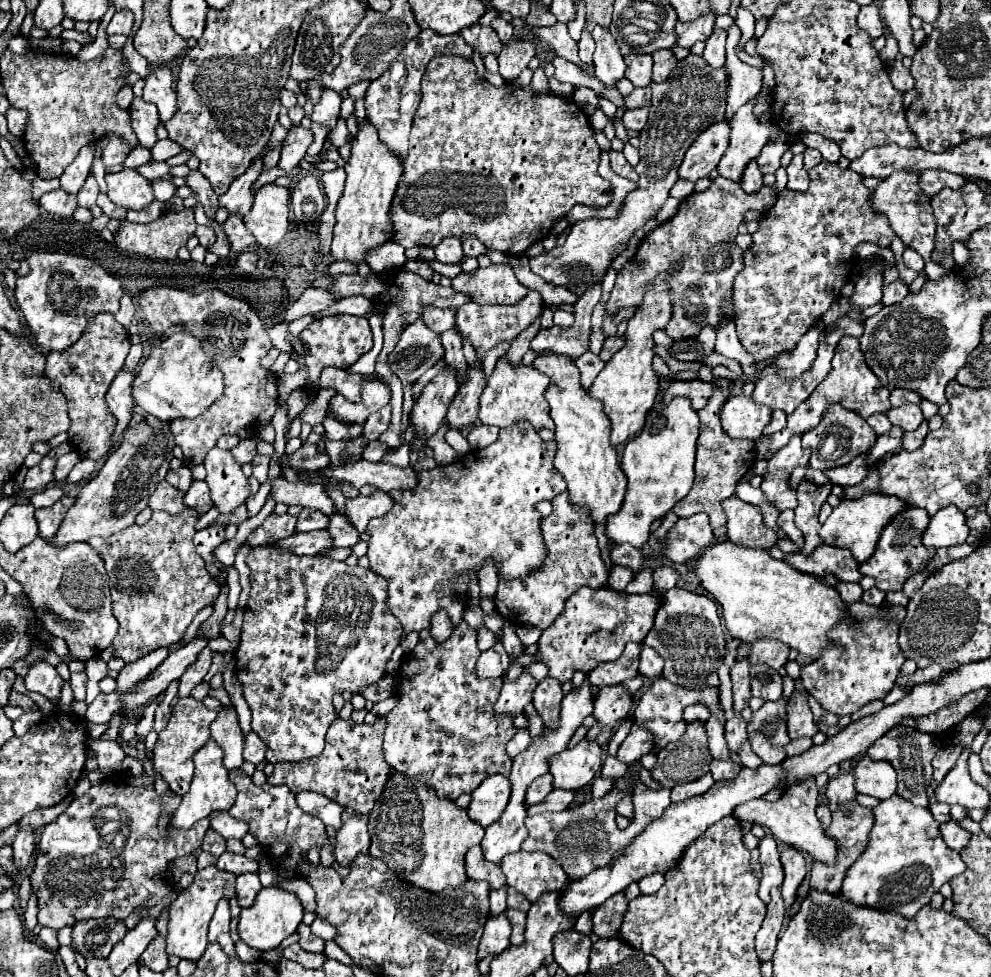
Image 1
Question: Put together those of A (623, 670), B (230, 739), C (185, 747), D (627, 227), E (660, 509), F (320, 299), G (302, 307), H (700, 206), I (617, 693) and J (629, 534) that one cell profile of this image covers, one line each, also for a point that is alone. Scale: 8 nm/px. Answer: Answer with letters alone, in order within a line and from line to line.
A
B
C
D
E J
F G
H
I

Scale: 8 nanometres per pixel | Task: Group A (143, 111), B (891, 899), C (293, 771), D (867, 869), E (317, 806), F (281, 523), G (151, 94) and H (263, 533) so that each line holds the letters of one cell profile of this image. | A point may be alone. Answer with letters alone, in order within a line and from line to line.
A
B D
C
E
F H
G

